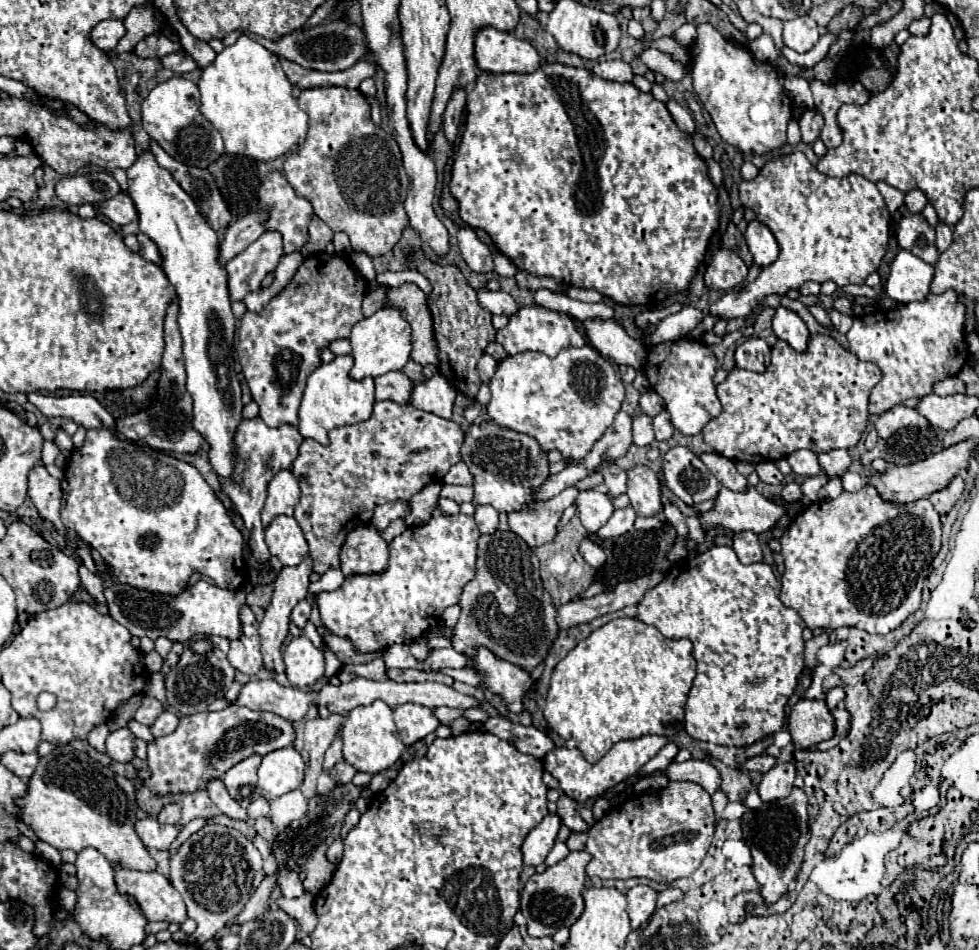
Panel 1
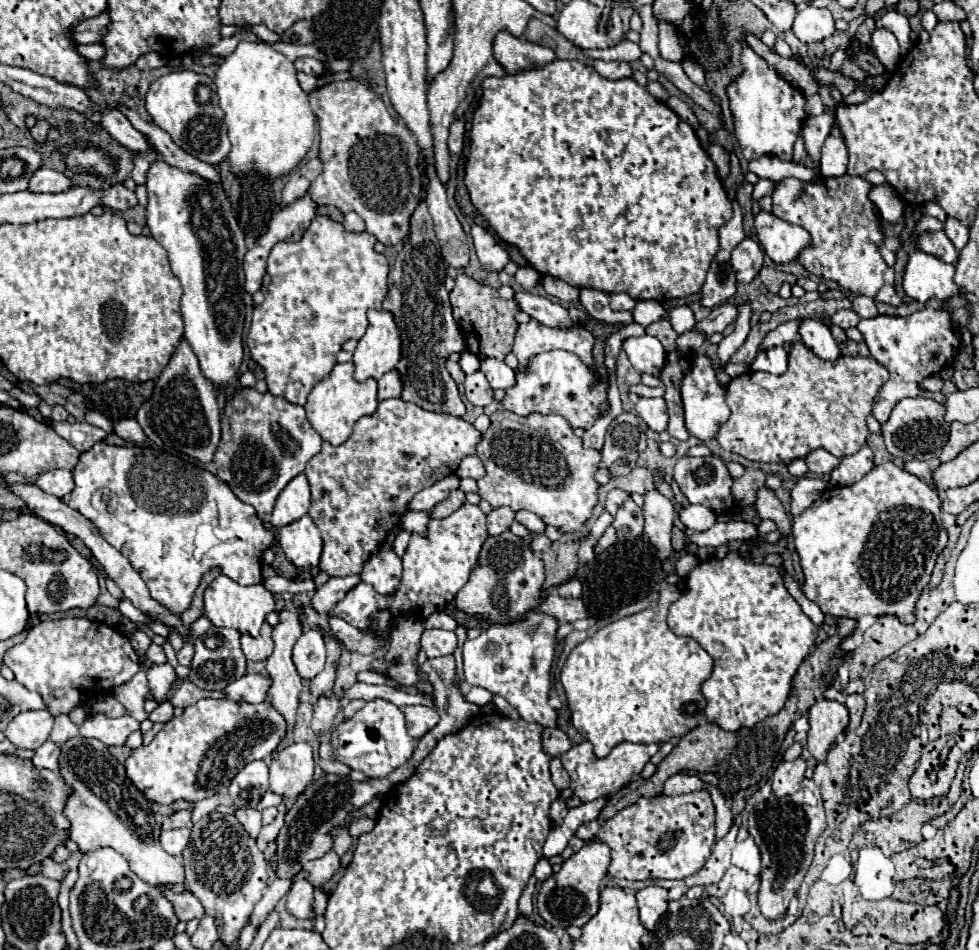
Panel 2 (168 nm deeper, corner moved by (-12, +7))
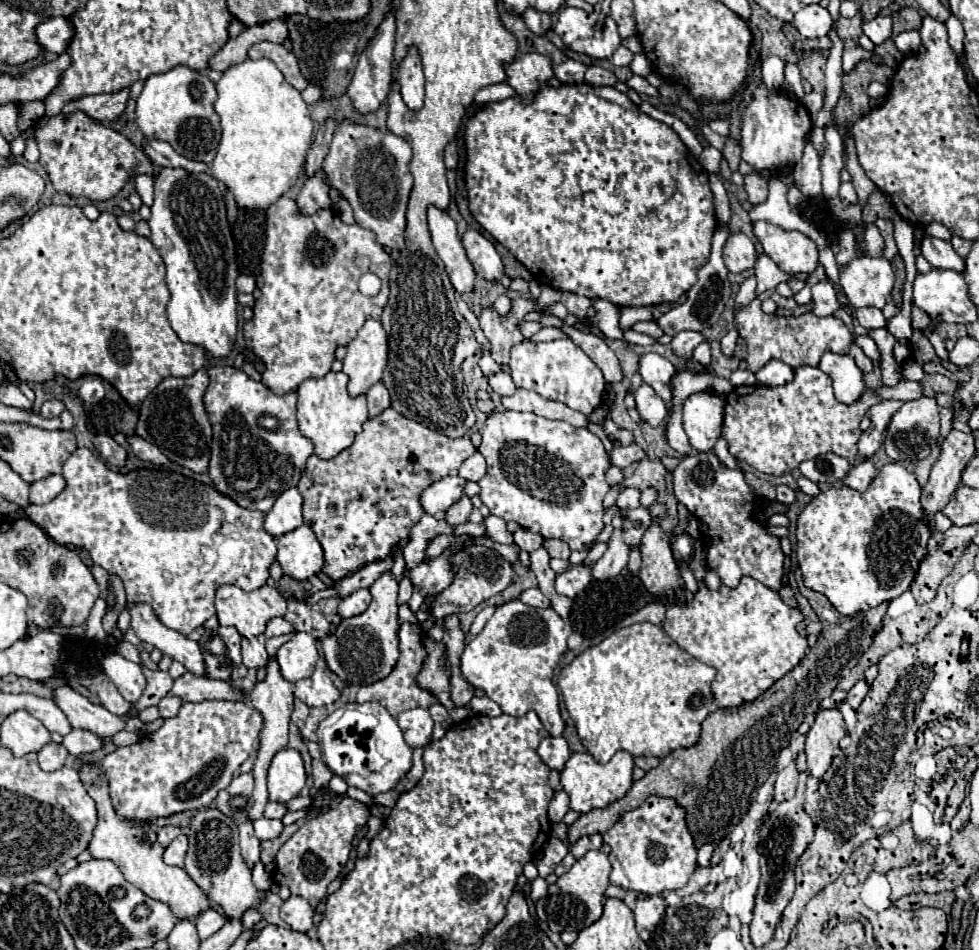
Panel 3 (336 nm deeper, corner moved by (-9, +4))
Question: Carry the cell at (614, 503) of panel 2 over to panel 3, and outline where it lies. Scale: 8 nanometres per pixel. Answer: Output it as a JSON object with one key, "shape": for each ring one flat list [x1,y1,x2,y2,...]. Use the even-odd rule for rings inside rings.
{"shape":[[636,487,624,489,624,491,618,495,616,505,618,505,620,509,636,509,636,507,640,507,640,489,636,489]]}

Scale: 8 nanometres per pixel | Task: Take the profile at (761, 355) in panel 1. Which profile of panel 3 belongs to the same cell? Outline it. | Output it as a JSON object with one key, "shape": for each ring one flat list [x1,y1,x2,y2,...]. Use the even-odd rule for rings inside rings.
{"shape":[[772,359,756,373,756,379,758,379,758,385,762,385,762,387,786,385,794,379,794,369,778,359]]}

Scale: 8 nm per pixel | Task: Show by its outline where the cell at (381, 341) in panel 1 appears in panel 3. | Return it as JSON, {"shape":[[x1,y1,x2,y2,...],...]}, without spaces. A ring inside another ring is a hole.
{"shape":[[368,319,358,335,348,343,342,371,350,377,350,397,366,395,366,391,382,379,382,371,388,361,388,339,382,323]]}

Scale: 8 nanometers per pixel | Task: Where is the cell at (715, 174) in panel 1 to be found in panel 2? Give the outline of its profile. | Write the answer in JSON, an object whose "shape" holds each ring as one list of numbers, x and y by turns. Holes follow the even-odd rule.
{"shape":[[713,144,713,146,709,146,709,148,707,148,707,154,709,154,709,156,711,156,711,160,715,162,719,178,721,178,721,180,725,180,725,178,727,178,727,174,729,174,729,154,727,154,727,150,725,150,723,146]]}

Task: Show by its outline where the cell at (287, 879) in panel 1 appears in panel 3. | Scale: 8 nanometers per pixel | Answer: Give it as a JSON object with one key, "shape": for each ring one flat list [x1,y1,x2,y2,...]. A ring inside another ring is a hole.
{"shape":[[290,897,282,903,280,909,280,917,284,923,290,925,290,929,298,931,298,933,308,933,314,923,312,923,312,907,306,899,300,897]]}

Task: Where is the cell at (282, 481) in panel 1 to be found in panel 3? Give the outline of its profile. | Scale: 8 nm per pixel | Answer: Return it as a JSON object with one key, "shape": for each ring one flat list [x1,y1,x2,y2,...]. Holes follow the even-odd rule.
{"shape":[[296,487,284,491,274,507,266,513,264,521,264,531,272,537,280,537,288,531,294,531,302,525,302,495,298,493]]}

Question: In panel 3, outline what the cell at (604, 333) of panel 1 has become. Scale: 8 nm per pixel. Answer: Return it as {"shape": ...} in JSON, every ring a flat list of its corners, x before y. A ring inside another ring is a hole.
{"shape":[[648,353,640,359,638,371,640,371,644,383,648,383,666,403,672,399,672,393,674,393,672,377,676,375,676,367,668,359,664,359,656,353]]}

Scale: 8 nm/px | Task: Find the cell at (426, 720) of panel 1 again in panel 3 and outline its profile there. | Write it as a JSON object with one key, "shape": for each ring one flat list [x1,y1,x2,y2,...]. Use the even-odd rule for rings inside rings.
{"shape":[[408,709,408,711,402,711,398,717,398,727,402,729,404,733,404,739,406,743,416,749,416,747,424,747,430,743,430,737,432,737,432,717,426,709]]}

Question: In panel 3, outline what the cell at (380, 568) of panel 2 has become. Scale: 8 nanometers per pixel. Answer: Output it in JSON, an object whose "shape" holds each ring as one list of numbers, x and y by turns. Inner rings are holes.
{"shape":[[384,573,370,587,372,603,370,607,358,615,342,619,336,631,328,633,322,639,322,651,328,669,344,683,344,685,370,685,382,681,396,667,400,657,398,649,398,583,392,573]]}

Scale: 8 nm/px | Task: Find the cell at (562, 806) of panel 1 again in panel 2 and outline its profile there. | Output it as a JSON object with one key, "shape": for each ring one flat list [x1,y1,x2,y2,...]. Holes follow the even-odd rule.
{"shape":[[585,822,579,826,579,830,575,834,587,842,589,838,593,838,597,834,597,830,599,830,599,822]]}

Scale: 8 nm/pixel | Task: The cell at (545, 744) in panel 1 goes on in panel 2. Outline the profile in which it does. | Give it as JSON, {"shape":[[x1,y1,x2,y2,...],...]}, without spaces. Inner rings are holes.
{"shape":[[543,728,543,752,549,756,561,756,571,748,571,742,563,730,555,728]]}

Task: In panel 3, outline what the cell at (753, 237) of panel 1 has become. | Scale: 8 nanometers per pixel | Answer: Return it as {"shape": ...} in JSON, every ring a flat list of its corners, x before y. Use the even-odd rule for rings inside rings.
{"shape":[[766,221,754,223,754,235,766,255,788,275,812,273,818,263,818,251,812,239,800,231,784,231]]}

